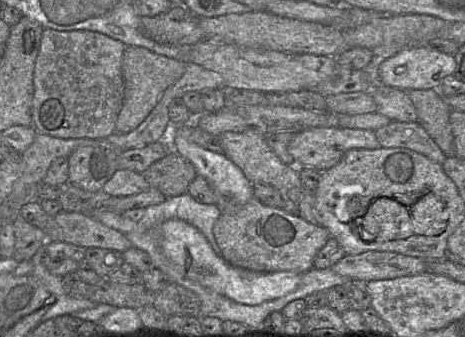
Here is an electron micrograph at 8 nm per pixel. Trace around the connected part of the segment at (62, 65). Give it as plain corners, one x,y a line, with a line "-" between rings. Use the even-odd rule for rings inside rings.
44,29
33,75
32,126
37,133
63,139
102,139
112,135
124,100
122,58
126,47
99,32

